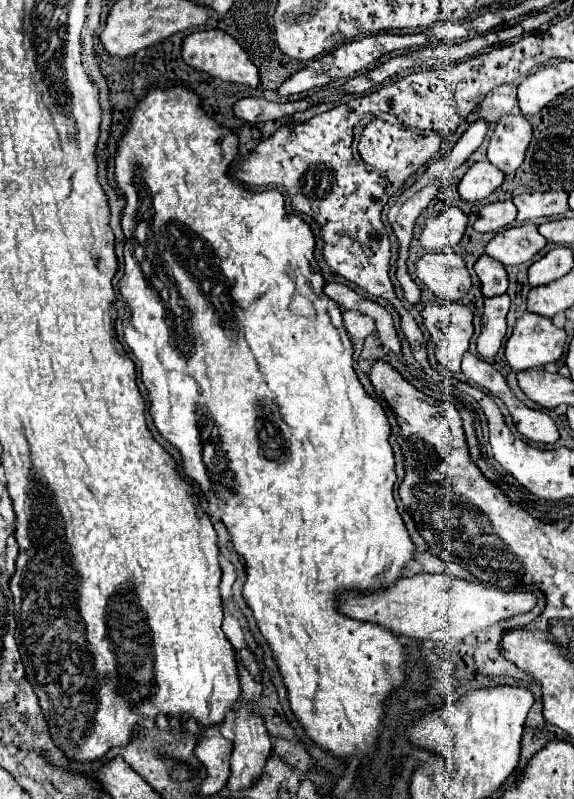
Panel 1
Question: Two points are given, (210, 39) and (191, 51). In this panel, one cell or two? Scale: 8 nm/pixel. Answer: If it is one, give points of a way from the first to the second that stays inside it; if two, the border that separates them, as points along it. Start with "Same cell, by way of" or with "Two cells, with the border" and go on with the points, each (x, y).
Same cell, by way of (200, 48)

